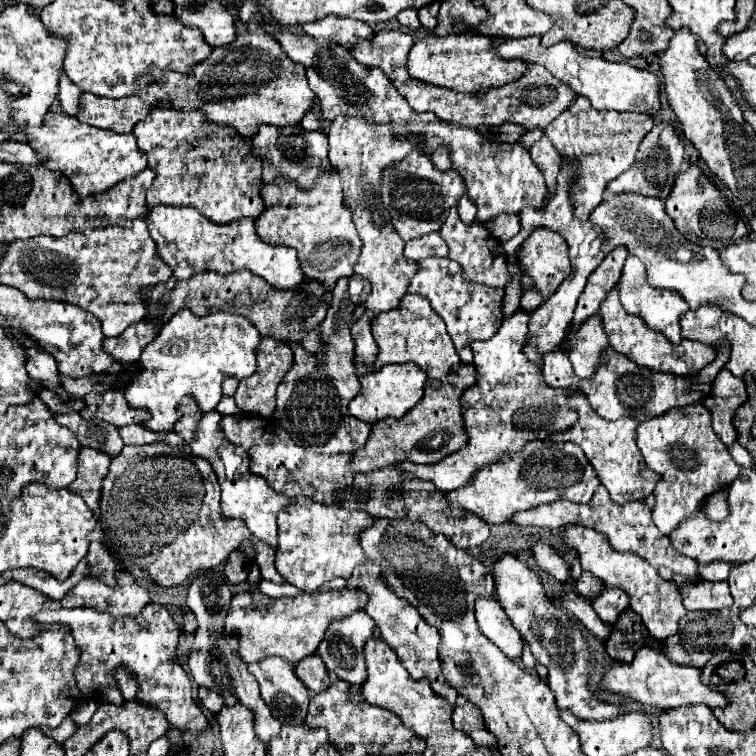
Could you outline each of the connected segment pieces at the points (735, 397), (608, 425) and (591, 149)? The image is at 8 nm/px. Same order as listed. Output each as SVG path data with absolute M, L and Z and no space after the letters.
M723 368L713 380L711 394L703 400L703 404L711 412L713 430L717 432L717 436L725 446L731 446L735 442L737 432L733 426L733 416L737 414L739 406L745 400L747 400L747 390L743 378L737 378L727 368Z
M579 394L569 398L569 406L577 410L579 422L571 430L555 434L551 438L563 438L563 442L569 440L569 442L575 442L575 444L579 444L583 448L589 462L597 468L599 482L609 490L611 500L615 504L625 504L625 502L633 502L633 500L645 500L653 492L653 488L661 480L661 476L647 468L647 464L645 464L645 460L643 460L643 456L641 456L639 448L637 448L635 436L637 436L639 422L631 420L631 418L629 420L603 420L591 408L589 400L579 396Z
M579 96L577 102L557 116L549 128L547 136L561 156L569 160L583 160L583 176L579 176L579 184L571 186L571 198L575 202L575 214L587 216L603 198L603 190L607 182L621 176L635 160L635 152L643 140L643 136L653 128L653 118L639 112L615 112L615 110L595 110L587 98Z

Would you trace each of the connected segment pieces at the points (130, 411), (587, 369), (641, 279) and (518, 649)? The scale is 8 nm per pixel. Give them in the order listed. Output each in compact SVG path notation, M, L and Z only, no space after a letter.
M121 390L89 392L83 396L83 402L85 402L85 408L81 410L81 416L87 420L99 418L115 426L143 424L149 420L149 412L131 408Z
M591 316L577 330L567 330L565 342L571 344L569 358L577 376L593 376L599 360L603 360L601 350L609 346L599 316Z
M637 256L627 258L623 274L621 274L621 280L619 280L619 290L621 290L621 294L619 294L621 304L625 306L625 310L629 314L635 314L635 316L643 318L649 328L653 328L657 332L663 332L671 340L671 344L679 344L679 332L681 332L679 318L689 310L689 306L683 300L683 296L679 296L677 292L653 288L647 282L647 270L645 270L643 262Z
M495 598L491 600L477 600L475 604L475 616L479 622L481 632L501 648L505 656L511 660L519 660L523 654L523 640L515 628L511 628L511 622L507 616L503 616L503 610L499 608L499 602Z

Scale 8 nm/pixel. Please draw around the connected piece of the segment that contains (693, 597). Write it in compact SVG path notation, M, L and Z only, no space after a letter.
M697 578L693 584L679 586L687 610L721 610L733 604L727 582L707 582Z

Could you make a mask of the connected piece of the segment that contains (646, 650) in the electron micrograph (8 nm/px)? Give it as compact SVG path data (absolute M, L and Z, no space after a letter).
M643 646L631 664L615 664L607 670L603 678L603 686L615 694L631 696L633 700L651 706L651 708L677 708L685 704L705 704L709 708L723 708L723 704L729 704L729 698L721 692L711 690L701 680L701 670L693 666L679 666L673 664L662 650L655 650L649 646Z

